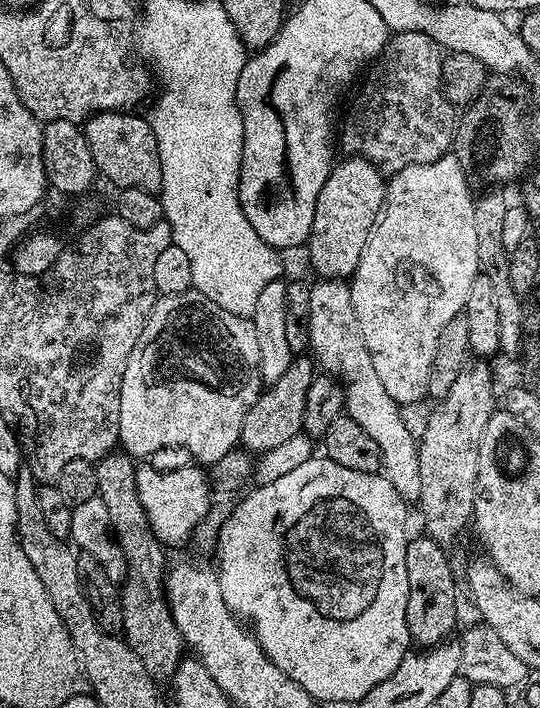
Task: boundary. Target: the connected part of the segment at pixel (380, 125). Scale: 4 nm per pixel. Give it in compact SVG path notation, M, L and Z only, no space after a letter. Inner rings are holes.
M397 32L385 44L363 77L364 85L338 132L338 144L348 156L360 156L384 174L406 170L406 166L429 164L453 151L458 112L446 98L442 82L445 53L439 44L421 32Z

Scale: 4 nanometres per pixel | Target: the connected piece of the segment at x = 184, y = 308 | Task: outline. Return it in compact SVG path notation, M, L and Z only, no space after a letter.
M195 290L173 296L160 296L156 305L152 307L152 313L148 316L147 322L144 323L142 334L126 362L126 374L122 374L120 409L118 410L119 447L133 458L152 458L155 452L160 452L163 448L181 448L182 451L189 452L196 459L193 461L197 465L211 466L240 444L240 431L242 430L242 421L246 418L246 410L250 410L250 406L254 406L261 391L258 334L248 316L230 314L230 310L222 310L222 306L218 306L218 302L210 302L210 298L206 298L201 292Z

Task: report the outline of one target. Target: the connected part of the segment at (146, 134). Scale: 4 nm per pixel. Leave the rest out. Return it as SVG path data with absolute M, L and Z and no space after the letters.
M132 110L97 112L83 121L84 136L88 139L90 154L96 163L97 173L113 184L113 189L137 188L143 192L159 193L162 186L162 162L158 142L147 119Z

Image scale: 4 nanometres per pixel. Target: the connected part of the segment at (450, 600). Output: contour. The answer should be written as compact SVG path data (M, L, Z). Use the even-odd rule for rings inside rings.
M427 534L413 535L406 546L406 622L413 645L421 649L443 644L456 628L456 580L452 577L452 564L448 561L445 545Z

